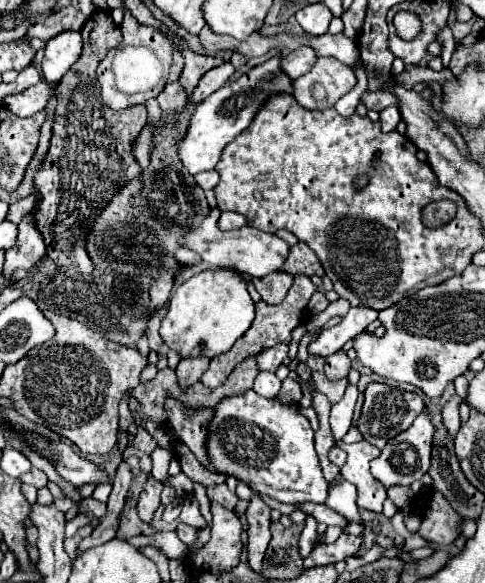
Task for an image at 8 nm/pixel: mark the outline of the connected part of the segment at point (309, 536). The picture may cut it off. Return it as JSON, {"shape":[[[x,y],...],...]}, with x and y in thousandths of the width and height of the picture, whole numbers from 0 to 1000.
{"shape":[[[633,883],[629,890],[629,904],[625,904],[625,914],[621,914],[621,925],[616,925],[616,942],[621,942],[621,955],[633,955],[633,949],[645,942],[649,935],[649,925],[654,925],[654,894],[645,883]]]}

